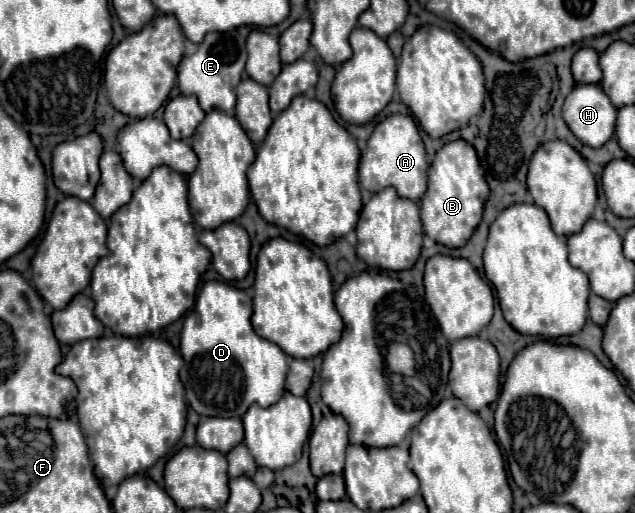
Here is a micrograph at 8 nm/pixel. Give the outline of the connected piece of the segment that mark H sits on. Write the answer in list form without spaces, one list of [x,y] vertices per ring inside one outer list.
[[[576,85],[564,101],[562,115],[584,145],[602,147],[614,135],[616,107],[598,85]]]

